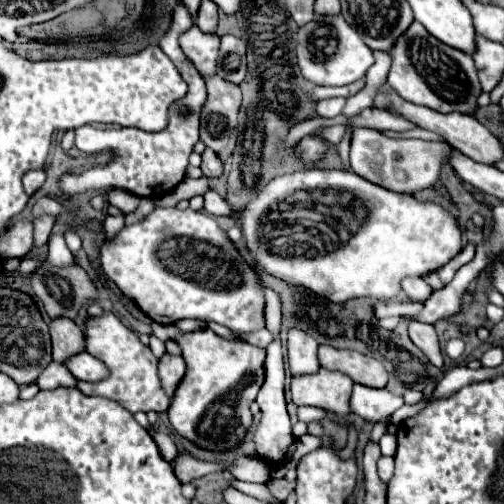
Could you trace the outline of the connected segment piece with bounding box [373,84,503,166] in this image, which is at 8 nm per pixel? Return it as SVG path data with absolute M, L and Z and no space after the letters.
M383 84L377 94L375 94L375 102L373 102L375 108L381 108L381 110L395 110L399 116L403 116L405 120L413 122L415 126L419 128L425 128L425 130L433 130L437 132L439 136L443 136L447 140L447 144L451 144L451 148L459 150L461 154L469 156L471 160L475 162L481 162L481 164L493 164L497 160L503 158L503 146L501 142L475 118L475 116L467 116L467 114L441 114L441 112L435 112L431 108L425 108L425 106L417 106L417 104L411 104L403 98L399 98L399 94L395 94L395 90L391 90L391 86Z

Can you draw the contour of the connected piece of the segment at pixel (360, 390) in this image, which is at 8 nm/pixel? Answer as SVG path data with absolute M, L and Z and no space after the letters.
M361 384L353 386L351 396L351 410L367 422L381 422L389 420L391 414L403 406L403 398L391 394L385 388L367 388Z

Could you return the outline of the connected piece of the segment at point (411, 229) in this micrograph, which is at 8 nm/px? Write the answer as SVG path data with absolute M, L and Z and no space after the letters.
M311 168L275 176L257 198L239 212L239 222L249 252L271 276L291 282L291 286L303 286L335 304L363 296L393 300L401 292L401 280L405 276L423 276L439 270L461 252L457 220L439 204L417 202L409 194L391 192L351 170Z

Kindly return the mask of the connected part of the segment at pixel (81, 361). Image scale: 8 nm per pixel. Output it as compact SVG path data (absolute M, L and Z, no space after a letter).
M81 352L81 354L75 354L71 358L67 358L63 362L63 366L77 378L77 380L103 380L109 376L109 370L107 366L93 358L91 354L87 352Z

